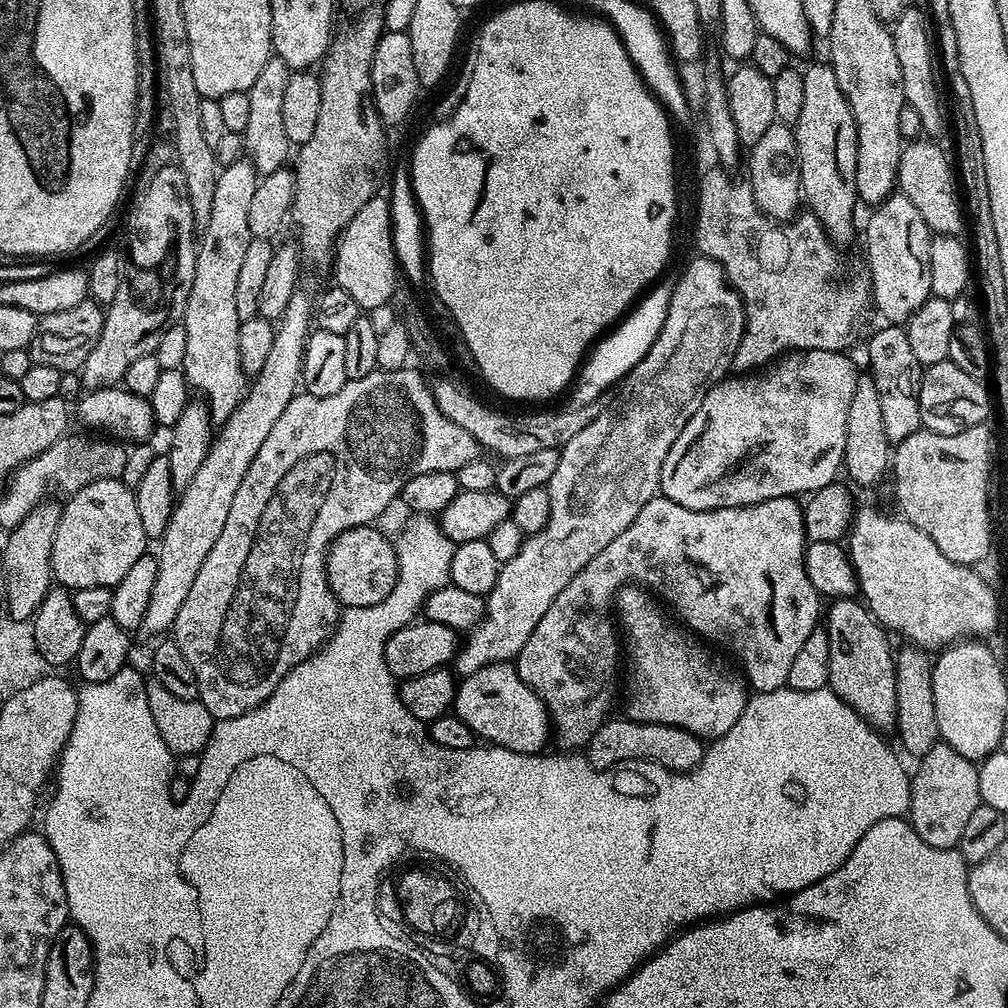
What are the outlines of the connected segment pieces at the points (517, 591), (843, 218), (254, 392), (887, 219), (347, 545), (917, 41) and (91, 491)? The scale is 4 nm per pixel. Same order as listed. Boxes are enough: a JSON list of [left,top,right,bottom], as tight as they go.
[[454,255,744,677],[794,63,858,246],[138,290,314,636],[866,195,932,324],[328,526,398,608],[891,6,944,137],[52,480,150,590]]

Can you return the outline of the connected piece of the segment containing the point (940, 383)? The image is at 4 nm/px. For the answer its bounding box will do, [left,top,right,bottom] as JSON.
[920,360,994,434]

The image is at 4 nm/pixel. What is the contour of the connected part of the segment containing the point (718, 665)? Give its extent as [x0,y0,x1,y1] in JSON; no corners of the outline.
[614,586,750,742]

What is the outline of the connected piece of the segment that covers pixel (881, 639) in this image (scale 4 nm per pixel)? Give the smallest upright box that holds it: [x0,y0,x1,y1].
[827,598,896,730]

